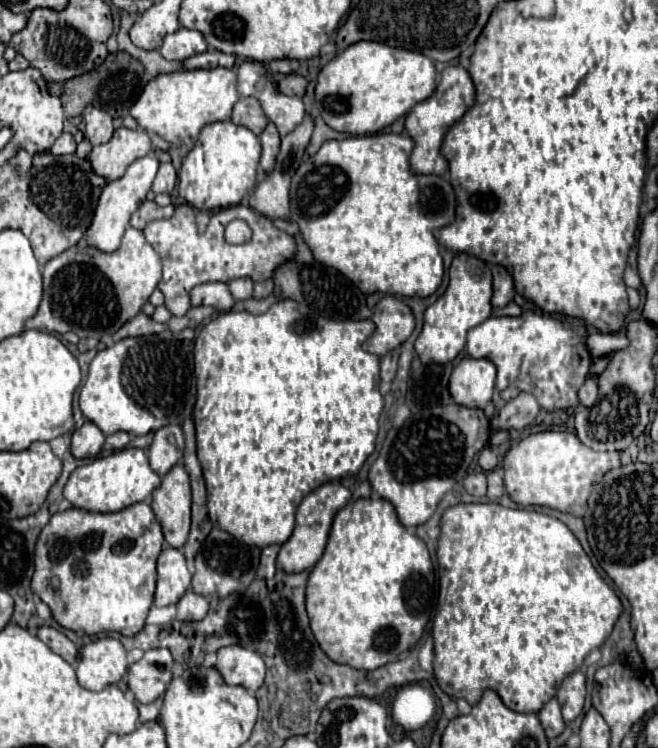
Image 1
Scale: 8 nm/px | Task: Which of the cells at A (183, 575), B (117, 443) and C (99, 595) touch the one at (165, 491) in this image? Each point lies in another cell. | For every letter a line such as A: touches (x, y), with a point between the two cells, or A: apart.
A: touches (173, 546)
B: apart
C: touches (158, 522)

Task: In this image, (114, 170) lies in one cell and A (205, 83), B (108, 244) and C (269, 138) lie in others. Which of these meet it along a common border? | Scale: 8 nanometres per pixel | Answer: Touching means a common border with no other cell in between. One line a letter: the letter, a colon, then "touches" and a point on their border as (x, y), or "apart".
A: touches (145, 129)
B: touches (128, 166)
C: apart

